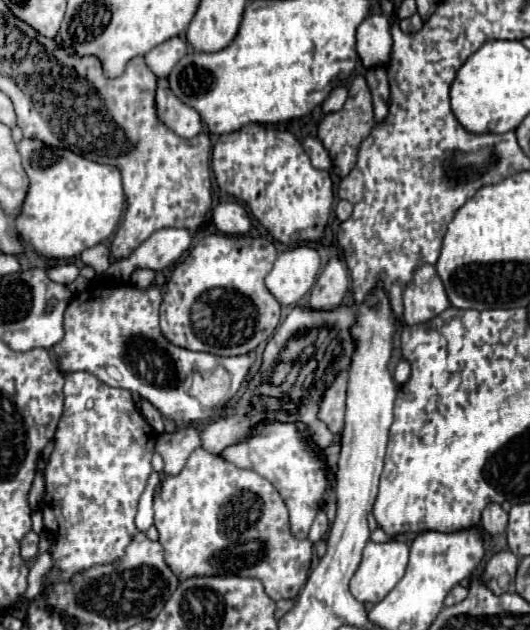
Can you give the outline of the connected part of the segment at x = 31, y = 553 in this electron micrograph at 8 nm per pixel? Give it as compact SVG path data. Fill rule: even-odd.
M29 531L21 541L21 557L27 563L35 563L39 557L39 535L35 535L33 531Z

